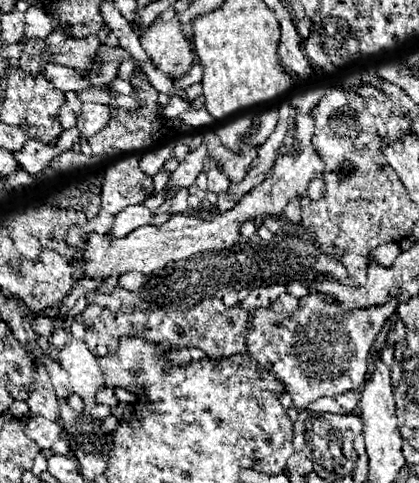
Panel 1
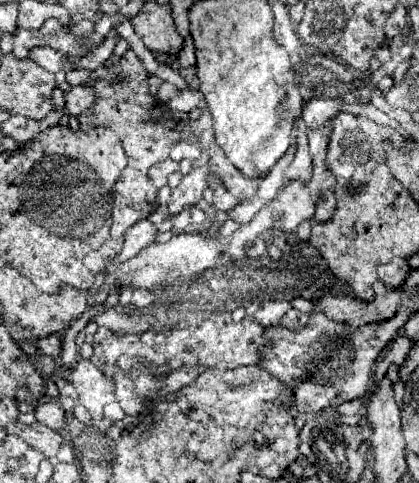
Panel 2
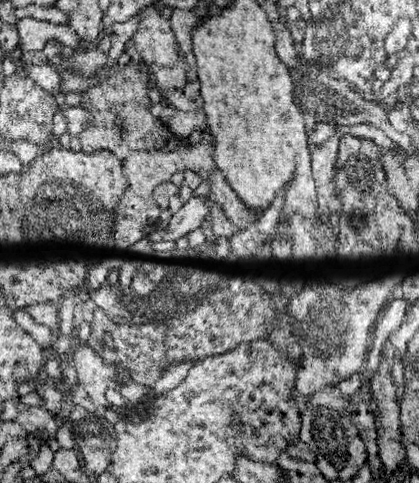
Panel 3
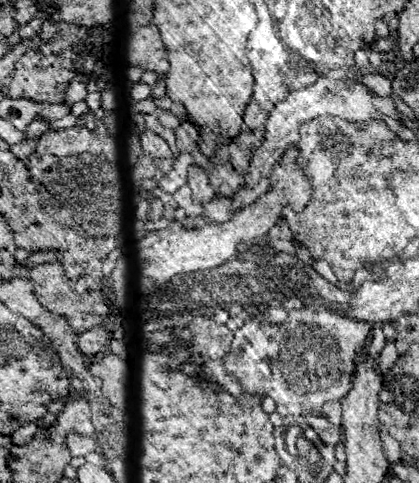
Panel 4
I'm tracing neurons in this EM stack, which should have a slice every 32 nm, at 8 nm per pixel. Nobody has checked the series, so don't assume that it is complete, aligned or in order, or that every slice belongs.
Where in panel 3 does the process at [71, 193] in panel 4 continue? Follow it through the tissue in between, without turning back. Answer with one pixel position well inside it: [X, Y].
[58, 227]

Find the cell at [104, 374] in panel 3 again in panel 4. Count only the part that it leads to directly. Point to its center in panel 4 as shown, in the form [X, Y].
[116, 374]

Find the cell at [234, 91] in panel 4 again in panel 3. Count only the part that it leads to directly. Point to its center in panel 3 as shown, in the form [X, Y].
[261, 144]

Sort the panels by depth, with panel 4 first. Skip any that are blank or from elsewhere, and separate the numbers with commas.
4, 1, 2, 3

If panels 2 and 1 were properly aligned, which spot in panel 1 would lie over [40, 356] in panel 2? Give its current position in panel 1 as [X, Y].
[31, 338]

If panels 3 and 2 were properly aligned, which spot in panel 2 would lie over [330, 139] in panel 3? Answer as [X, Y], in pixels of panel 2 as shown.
[328, 117]

